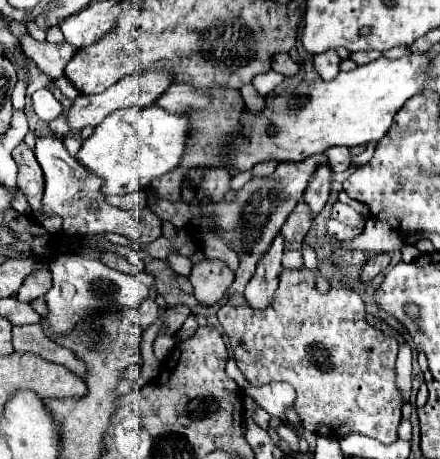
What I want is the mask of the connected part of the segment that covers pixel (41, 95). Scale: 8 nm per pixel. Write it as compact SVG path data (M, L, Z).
M48 89L34 91L32 101L34 101L34 111L42 121L52 121L64 113L62 103L58 103Z

